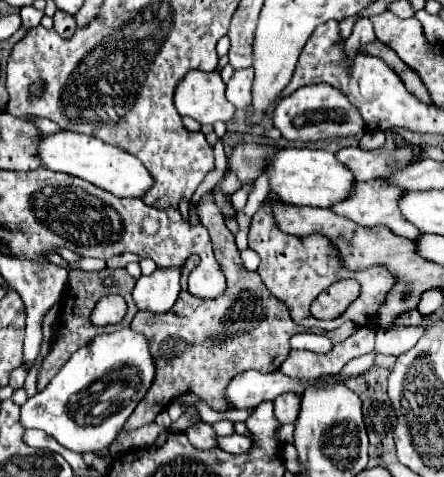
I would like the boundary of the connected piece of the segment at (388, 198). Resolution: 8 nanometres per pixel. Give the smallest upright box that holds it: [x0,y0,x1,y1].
[330,180,420,240]

